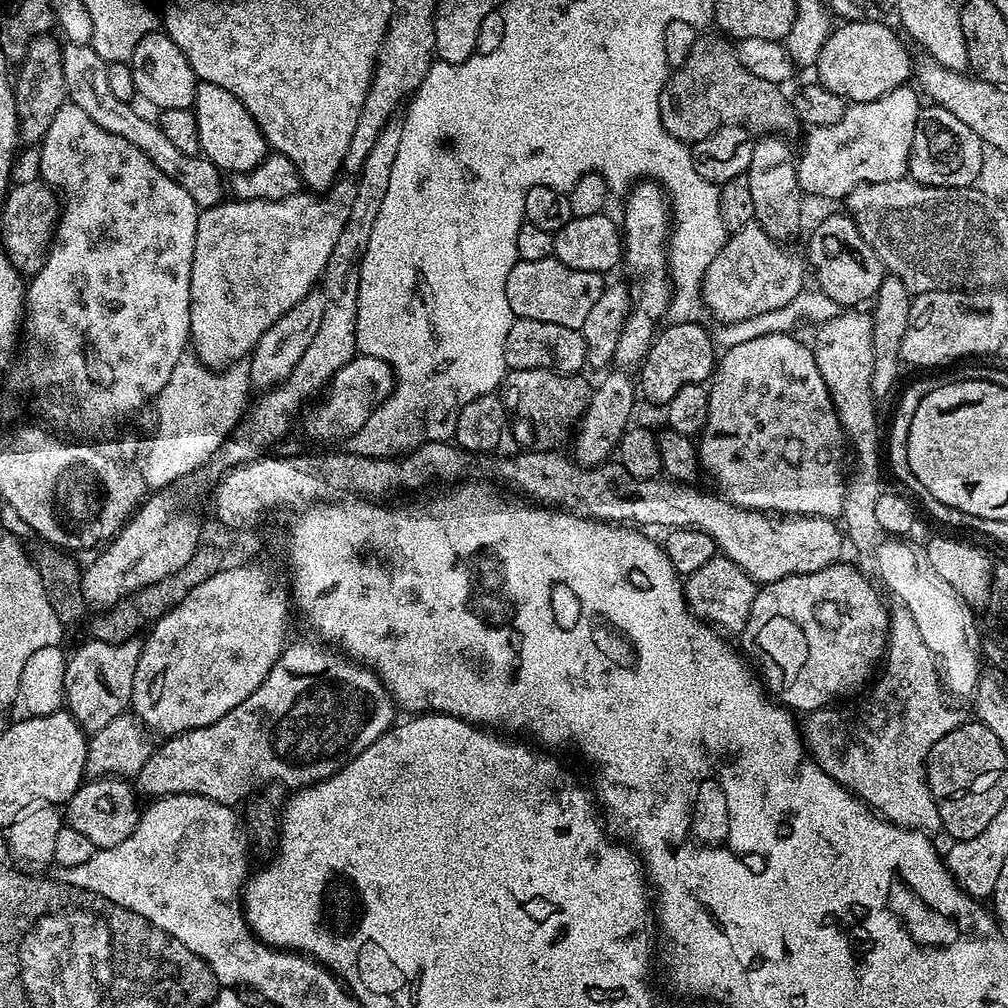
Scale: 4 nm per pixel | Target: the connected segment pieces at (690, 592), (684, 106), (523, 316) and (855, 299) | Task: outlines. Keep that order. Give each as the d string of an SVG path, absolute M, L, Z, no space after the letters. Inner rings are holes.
M723 554L712 556L706 566L686 577L683 586L684 600L696 619L712 625L724 634L743 633L744 627L748 625L750 610L754 606L758 585L749 578L746 570L742 570L742 566L738 566L738 562Z
M701 35L694 42L694 50L690 50L690 58L682 62L680 68L675 69L664 83L660 95L660 117L662 126L674 138L685 142L695 142L706 138L715 128L739 126L750 134L788 134L798 128L796 111L792 108L792 101L786 95L784 88L778 84L766 82L766 78L758 78L758 74L750 74L738 62L736 49L723 35Z
M547 256L538 262L526 262L517 259L515 266L510 270L510 278L506 278L506 302L510 302L513 317L521 320L537 320L538 322L554 322L554 326L583 329L586 317L590 310L594 310L594 302L602 298L606 280L601 273L590 270L574 270L562 261Z
M843 211L828 216L808 236L808 252L806 251L806 264L816 275L815 287L825 292L837 306L864 306L876 295L878 286L882 286L885 278L882 262L864 244L858 226L851 216ZM844 244L857 244L860 248L847 248Z

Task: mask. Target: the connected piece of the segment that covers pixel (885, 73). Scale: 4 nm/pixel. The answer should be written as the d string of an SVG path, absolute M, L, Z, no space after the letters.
M850 20L833 27L817 57L814 71L826 90L861 104L882 98L892 88L909 83L914 64L899 38L879 20Z

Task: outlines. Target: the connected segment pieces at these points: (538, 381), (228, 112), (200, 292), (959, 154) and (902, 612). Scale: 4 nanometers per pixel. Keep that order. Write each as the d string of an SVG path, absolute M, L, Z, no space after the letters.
M549 368L512 370L502 385L504 408L510 417L510 436L529 452L550 452L573 435L592 401L593 389L580 374L551 372Z
M197 83L194 115L195 139L200 140L199 151L205 160L225 173L249 172L270 155L270 145L263 130L250 110L246 110L246 106L242 106L242 102L238 102L238 98L230 94L230 90L222 90L213 84Z
M344 179L321 196L297 194L285 200L232 198L200 212L190 274L190 344L201 360L243 361L270 328L317 287L353 209L357 181Z
M928 106L920 113L916 124L914 142L908 159L908 176L919 184L935 188L970 188L973 187L982 167L986 145L983 140L966 126L958 122L950 110L939 106Z
M896 606L896 609L893 607L888 617L888 646L883 668L884 673L881 674L876 689L869 694L868 701L860 708L860 713L839 712L836 706L825 706L803 717L802 735L807 755L815 760L822 771L830 774L834 782L863 800L883 819L900 828L914 828L925 834L939 833L940 815L936 799L928 788L926 765L934 742L938 742L938 738L946 738L950 730L961 724L962 716L958 709L951 708L944 701L946 689L942 683L938 658L930 650L930 646L926 646L914 618L910 618L910 610L902 606Z

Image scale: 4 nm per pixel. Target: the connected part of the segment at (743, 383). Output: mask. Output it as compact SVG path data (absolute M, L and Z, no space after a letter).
M775 332L774 334L766 334L762 338L750 338L750 342L742 342L738 346L727 349L719 357L718 363L714 368L714 379L711 381L708 388L708 421L704 423L704 430L698 437L698 464L701 469L704 468L710 475L716 479L716 484L720 488L724 488L722 492L723 499L731 502L737 508L753 508L756 512L770 512L773 514L783 514L785 516L818 516L821 518L836 518L844 511L844 494L846 491L846 476L845 473L840 473L840 463L844 460L844 448L846 452L846 437L844 435L844 429L840 426L840 420L836 417L836 408L832 405L832 399L830 394L826 390L826 382L822 382L822 376L818 374L818 366L811 347L806 343L803 344L800 340L795 340L795 335L786 332Z

